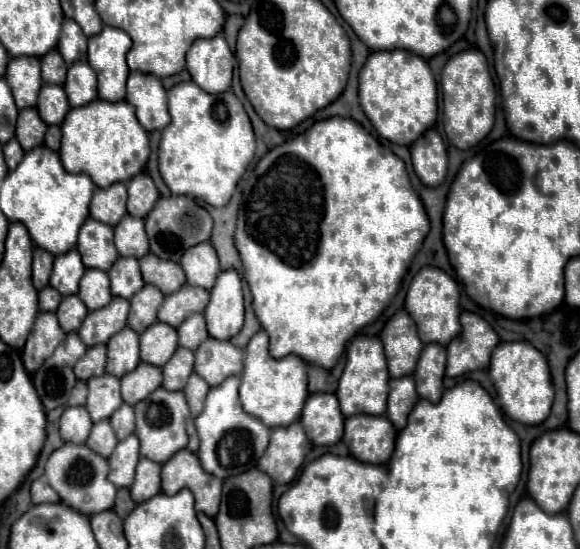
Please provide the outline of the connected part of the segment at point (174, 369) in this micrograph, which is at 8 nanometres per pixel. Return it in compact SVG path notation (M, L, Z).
M177 348L177 354L163 366L163 388L183 390L193 372L193 352L187 348Z

